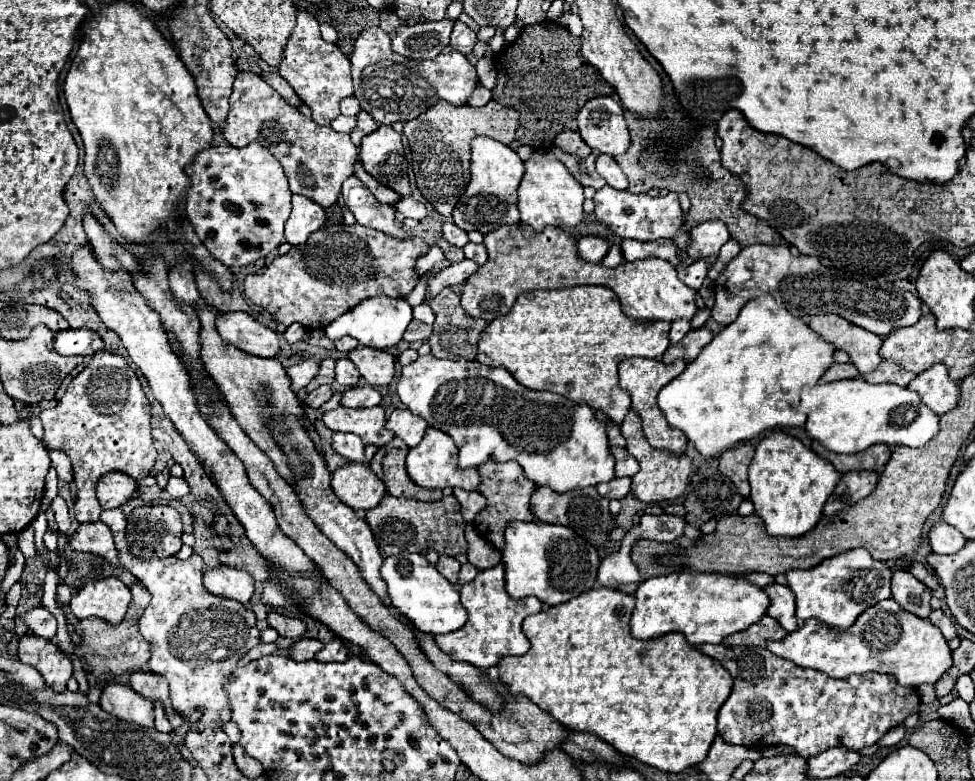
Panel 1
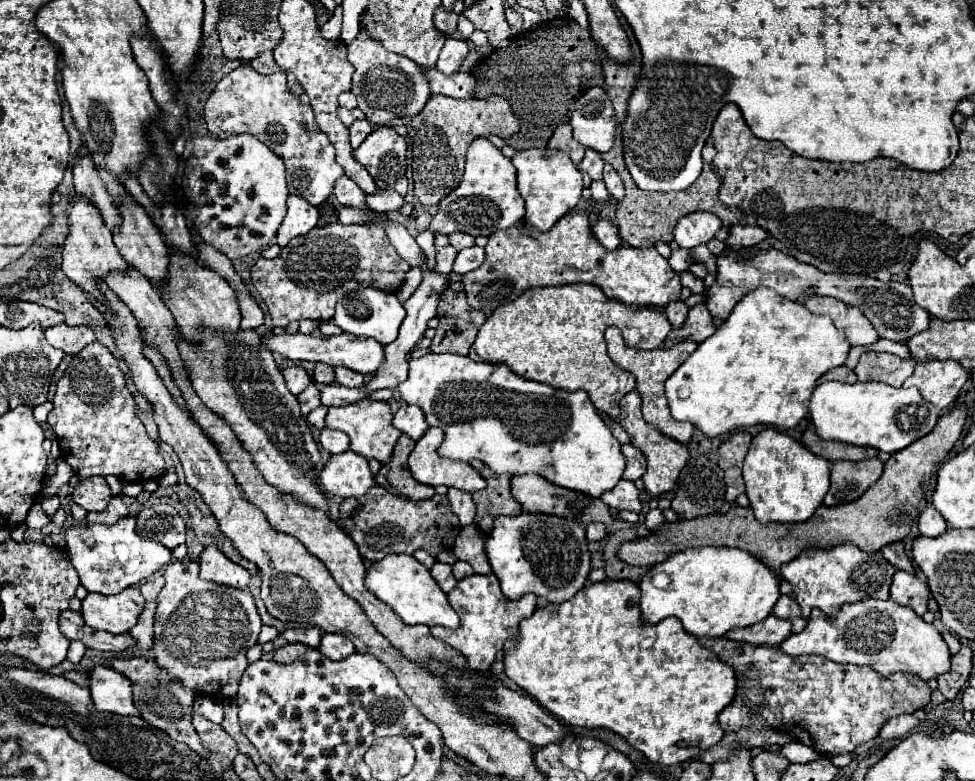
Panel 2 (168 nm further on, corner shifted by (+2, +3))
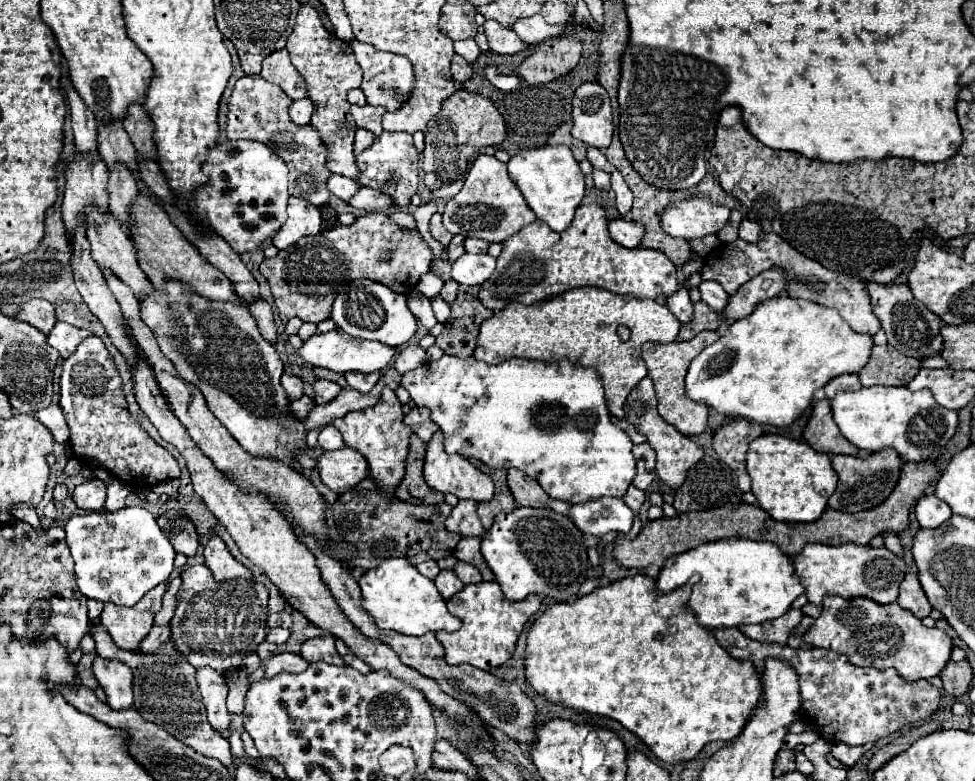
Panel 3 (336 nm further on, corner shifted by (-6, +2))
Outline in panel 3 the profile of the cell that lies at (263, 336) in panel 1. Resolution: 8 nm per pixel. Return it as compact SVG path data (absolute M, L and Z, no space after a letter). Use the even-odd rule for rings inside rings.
M331 330L331 332L325 332L325 334L315 334L309 340L305 340L299 354L311 366L321 366L321 368L341 372L341 374L345 374L349 370L371 374L371 372L377 372L377 370L385 370L391 364L393 356L395 356L395 350L389 348L387 344L383 344L383 342L359 340L359 338L347 336L341 330Z

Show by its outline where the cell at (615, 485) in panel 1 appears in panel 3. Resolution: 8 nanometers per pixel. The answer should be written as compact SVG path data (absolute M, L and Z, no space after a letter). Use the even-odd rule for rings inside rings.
M629 486L629 490L627 490L627 494L623 496L623 500L625 500L625 504L627 504L633 512L639 512L641 504L645 502L645 492L639 490L639 488L635 488L635 486Z

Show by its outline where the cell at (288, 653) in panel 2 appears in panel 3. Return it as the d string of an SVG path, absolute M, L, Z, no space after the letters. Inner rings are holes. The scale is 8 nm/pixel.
M277 654L273 658L267 660L265 664L265 678L271 678L271 676L277 676L281 672L291 672L291 674L299 674L307 668L309 664L299 656L299 654Z

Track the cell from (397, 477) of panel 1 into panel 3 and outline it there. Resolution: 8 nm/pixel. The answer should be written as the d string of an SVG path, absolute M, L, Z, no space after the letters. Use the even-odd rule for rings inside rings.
M415 434L411 436L411 448L407 456L407 472L403 482L397 488L397 498L409 504L441 504L443 494L435 492L427 486L423 478L423 460L425 460L425 448L427 444L419 440Z

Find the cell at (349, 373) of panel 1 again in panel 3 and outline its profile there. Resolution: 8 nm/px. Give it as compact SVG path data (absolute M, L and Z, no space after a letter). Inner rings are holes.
M347 372L345 374L345 380L347 384L353 388L353 390L359 390L359 392L371 392L373 384L379 380L381 372L375 372L375 374L361 374L361 372Z

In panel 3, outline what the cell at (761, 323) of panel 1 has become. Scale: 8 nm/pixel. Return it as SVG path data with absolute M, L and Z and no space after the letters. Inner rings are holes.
M777 296L759 304L751 316L737 320L715 344L703 348L689 366L685 390L687 398L705 402L709 408L729 418L735 416L757 424L789 426L809 408L817 388L823 388L829 380L841 374L857 374L869 362L871 348L873 336L853 332L835 308L819 306L809 300Z

